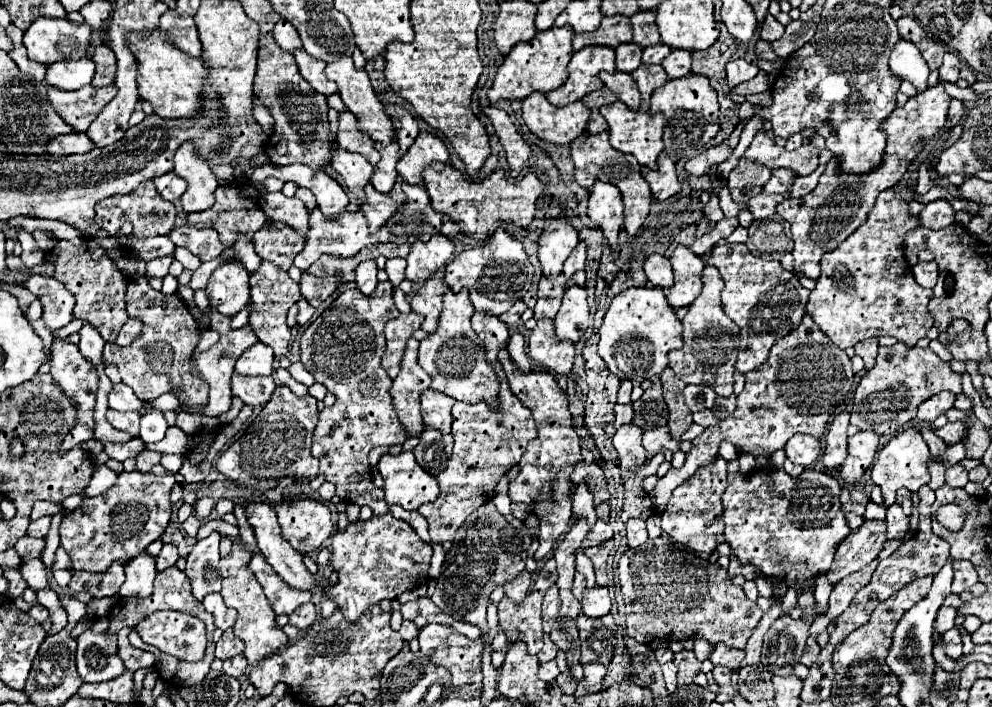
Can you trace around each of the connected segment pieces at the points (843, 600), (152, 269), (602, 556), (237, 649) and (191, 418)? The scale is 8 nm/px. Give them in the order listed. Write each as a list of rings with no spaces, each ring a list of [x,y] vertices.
[[[877,561],[869,563],[865,569],[853,573],[851,577],[845,577],[843,581],[839,581],[839,583],[833,587],[831,597],[829,597],[829,613],[827,613],[831,619],[839,617],[839,615],[849,607],[853,595],[863,587],[865,581],[871,579],[871,573],[875,571],[875,567],[877,567]]]
[[[165,257],[165,259],[157,259],[157,261],[147,261],[147,275],[149,277],[159,277],[163,279],[169,271],[169,265],[171,265],[173,257]]]
[[[605,541],[597,547],[589,547],[589,549],[583,549],[583,553],[593,561],[593,567],[595,567],[595,577],[597,577],[597,585],[607,585],[607,573],[605,573],[605,563],[607,563],[607,555],[609,551],[613,549],[613,543],[611,541]]]
[[[229,629],[229,631],[225,631],[223,637],[217,641],[215,657],[225,661],[225,659],[231,659],[231,657],[243,653],[243,649],[245,649],[245,643],[233,633],[233,629]]]
[[[179,411],[177,413],[177,427],[181,427],[187,435],[193,435],[193,433],[197,433],[201,429],[201,417]]]

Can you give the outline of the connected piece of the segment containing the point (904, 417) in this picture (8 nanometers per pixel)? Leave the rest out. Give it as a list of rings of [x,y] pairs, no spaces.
[[[895,343],[891,347],[879,347],[875,367],[859,381],[853,393],[851,425],[859,429],[871,429],[877,435],[893,437],[917,415],[921,401],[929,399],[939,391],[961,393],[961,375],[951,371],[949,363],[941,361],[931,349],[907,347],[905,343]]]

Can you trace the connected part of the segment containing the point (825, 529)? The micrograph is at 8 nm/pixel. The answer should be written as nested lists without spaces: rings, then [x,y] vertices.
[[[739,463],[727,465],[729,485],[723,493],[725,541],[741,565],[755,565],[759,573],[787,587],[801,587],[797,607],[803,611],[803,621],[815,621],[825,613],[815,613],[817,603],[813,589],[805,587],[819,575],[827,573],[837,547],[851,533],[845,519],[839,495],[841,483],[823,471],[805,469],[799,477],[789,477],[783,469],[771,465],[753,469],[749,475],[739,475]]]

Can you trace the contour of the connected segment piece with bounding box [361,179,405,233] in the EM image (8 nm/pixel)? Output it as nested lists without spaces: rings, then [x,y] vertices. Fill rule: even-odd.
[[[397,179],[393,191],[389,191],[387,195],[375,191],[375,187],[371,183],[367,183],[365,187],[365,203],[361,205],[361,209],[365,211],[367,217],[367,225],[369,225],[369,233],[377,233],[405,203],[405,193],[401,189],[401,179]]]

